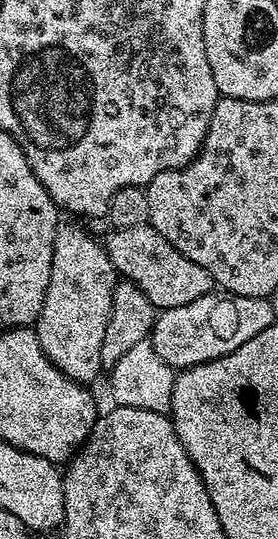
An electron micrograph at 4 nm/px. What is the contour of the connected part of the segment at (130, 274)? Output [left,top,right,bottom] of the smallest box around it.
[105,224,216,311]

